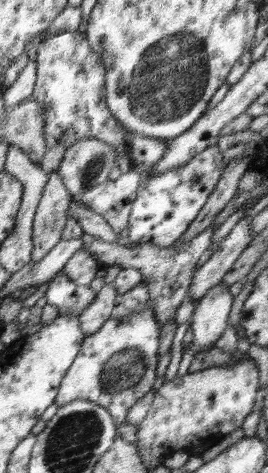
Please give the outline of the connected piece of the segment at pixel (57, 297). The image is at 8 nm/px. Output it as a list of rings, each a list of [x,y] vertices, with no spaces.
[[[66,275],[51,278],[45,293],[47,303],[58,309],[60,315],[80,316],[97,294],[87,285],[76,284]]]

